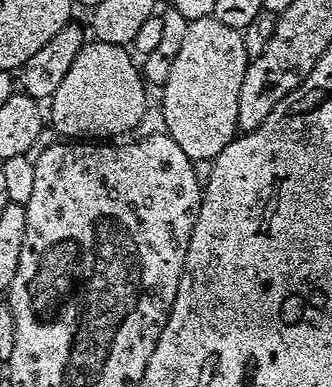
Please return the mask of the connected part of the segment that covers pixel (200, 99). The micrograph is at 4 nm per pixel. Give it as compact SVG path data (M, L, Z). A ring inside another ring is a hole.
M215 16L188 23L181 50L177 50L177 58L173 58L173 70L169 70L169 78L161 85L161 124L167 127L164 128L166 135L171 136L193 162L214 160L239 132L237 98L241 95L241 81L248 63L242 32L217 22Z

